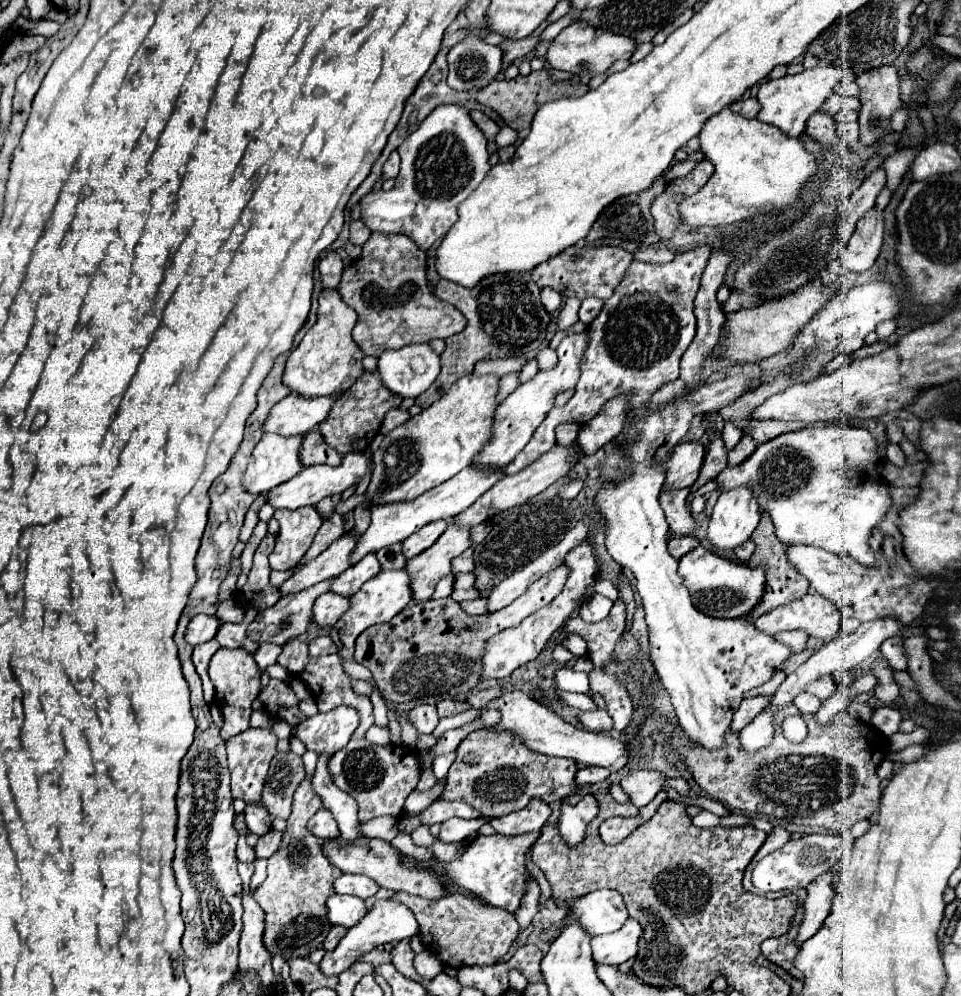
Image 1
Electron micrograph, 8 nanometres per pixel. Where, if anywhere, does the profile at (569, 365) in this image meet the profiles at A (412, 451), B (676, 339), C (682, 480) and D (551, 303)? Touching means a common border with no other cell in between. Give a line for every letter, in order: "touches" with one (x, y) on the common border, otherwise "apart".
A: touches (492, 434)
B: touches (531, 436)
C: apart
D: apart

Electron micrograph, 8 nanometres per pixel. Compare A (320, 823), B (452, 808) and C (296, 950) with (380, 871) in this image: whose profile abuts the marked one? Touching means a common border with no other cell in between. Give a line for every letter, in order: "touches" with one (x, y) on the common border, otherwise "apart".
A: touches (332, 838)
B: apart
C: touches (329, 861)

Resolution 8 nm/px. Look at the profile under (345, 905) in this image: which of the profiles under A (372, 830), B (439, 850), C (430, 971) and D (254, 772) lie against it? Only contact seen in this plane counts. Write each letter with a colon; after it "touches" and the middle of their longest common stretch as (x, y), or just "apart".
A: apart
B: apart
C: apart
D: apart

